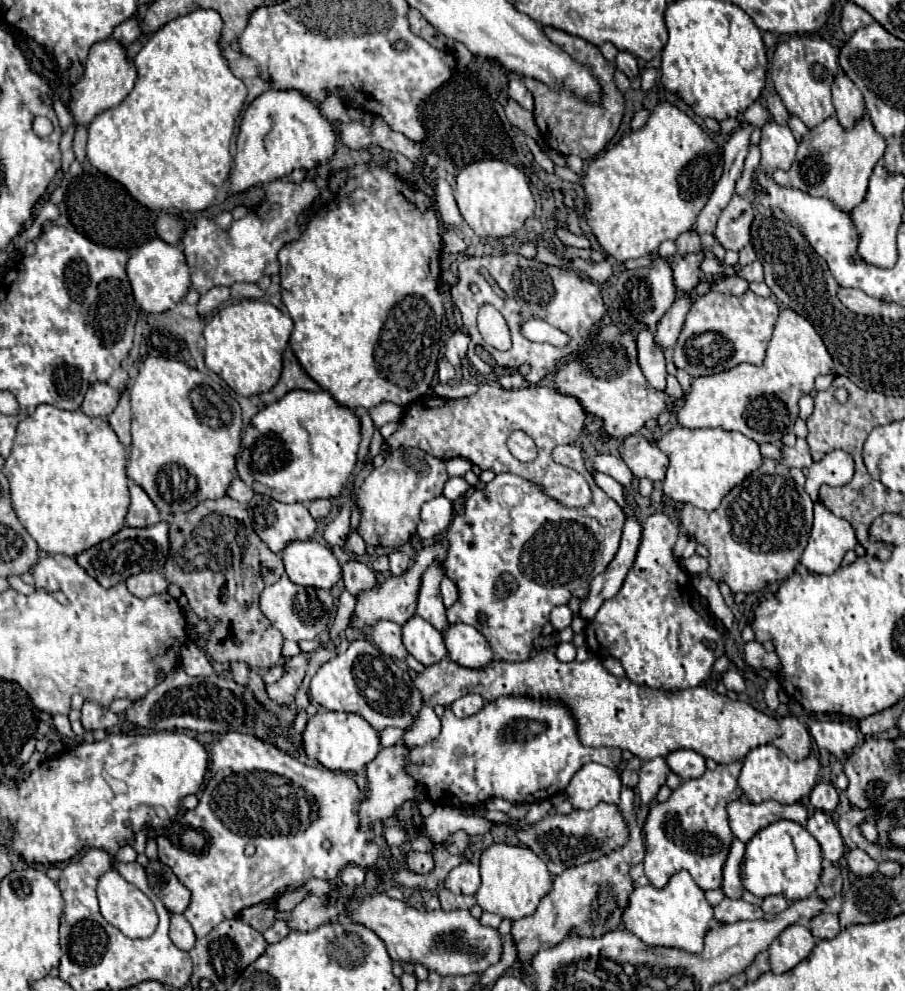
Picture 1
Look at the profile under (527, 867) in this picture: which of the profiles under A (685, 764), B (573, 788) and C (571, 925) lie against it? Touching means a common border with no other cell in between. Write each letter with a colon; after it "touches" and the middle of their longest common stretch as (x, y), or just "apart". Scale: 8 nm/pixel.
A: apart
B: apart
C: touches (538, 904)

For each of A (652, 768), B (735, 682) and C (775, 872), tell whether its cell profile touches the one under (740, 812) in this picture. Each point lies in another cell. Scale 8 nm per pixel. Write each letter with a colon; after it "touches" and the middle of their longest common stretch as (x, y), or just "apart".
A: apart
B: apart
C: touches (773, 823)

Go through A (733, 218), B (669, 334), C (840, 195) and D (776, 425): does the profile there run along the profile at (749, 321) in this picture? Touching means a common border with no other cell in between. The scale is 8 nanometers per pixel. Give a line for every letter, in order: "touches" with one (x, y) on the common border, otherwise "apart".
A: apart
B: touches (684, 322)
C: apart
D: touches (746, 362)

